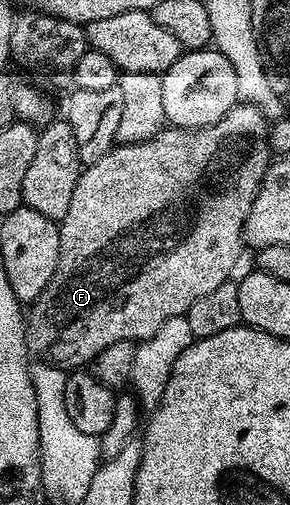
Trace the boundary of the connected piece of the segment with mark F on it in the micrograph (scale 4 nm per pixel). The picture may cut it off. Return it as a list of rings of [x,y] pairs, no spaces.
[[[238,103],[231,111],[227,111],[227,115],[223,115],[223,119],[207,127],[166,127],[146,141],[130,145],[117,143],[107,155],[103,155],[103,159],[82,168],[75,183],[75,191],[71,194],[71,207],[67,207],[67,215],[63,215],[59,223],[59,263],[55,267],[55,275],[51,275],[51,283],[47,283],[43,295],[39,295],[39,299],[32,302],[30,309],[33,310],[28,310],[27,313],[27,337],[35,346],[36,356],[38,353],[42,362],[57,365],[66,371],[77,371],[88,366],[93,358],[99,355],[99,351],[103,351],[103,347],[111,347],[111,343],[146,341],[148,337],[155,335],[155,331],[159,331],[159,327],[163,327],[163,323],[167,323],[167,319],[185,316],[195,299],[203,299],[203,295],[215,291],[215,287],[234,276],[233,268],[236,267],[237,260],[241,257],[241,249],[243,250],[245,245],[245,220],[251,215],[251,205],[255,203],[255,197],[261,190],[265,173],[271,164],[270,124],[269,118],[262,115],[259,107]]]

